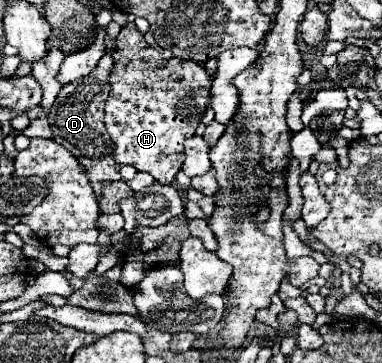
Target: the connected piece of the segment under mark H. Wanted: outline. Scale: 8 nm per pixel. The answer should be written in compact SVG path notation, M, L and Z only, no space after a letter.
M126 24L118 38L116 38L116 50L112 52L114 66L110 72L110 94L106 100L106 118L104 124L110 132L110 138L114 142L114 154L112 158L118 164L130 164L140 172L150 173L156 182L162 185L169 185L175 179L178 170L184 162L182 142L190 136L194 136L202 114L210 106L210 86L212 76L208 70L192 60L180 60L160 58L160 51L149 47L144 42L142 34L136 30L134 24Z

